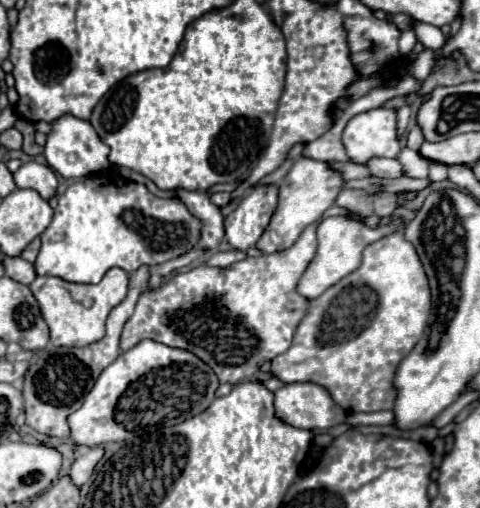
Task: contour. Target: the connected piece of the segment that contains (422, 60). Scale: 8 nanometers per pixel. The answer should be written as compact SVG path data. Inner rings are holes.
M427 49L423 51L421 55L417 55L415 63L413 63L413 75L419 79L419 81L425 81L429 77L429 73L433 71L435 67L435 59L433 59L433 51Z

